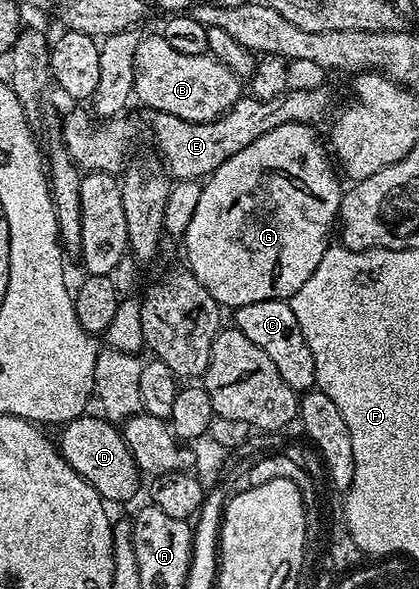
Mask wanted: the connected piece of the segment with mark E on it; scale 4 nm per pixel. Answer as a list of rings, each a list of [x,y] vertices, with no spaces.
[[[322,86],[308,90],[289,90],[280,99],[257,100],[252,94],[245,94],[225,113],[211,121],[185,121],[175,114],[154,111],[149,117],[153,127],[153,140],[157,143],[160,159],[174,181],[204,181],[227,158],[235,158],[239,150],[251,146],[255,138],[275,130],[284,124],[308,124],[318,122],[329,108],[328,87]]]

